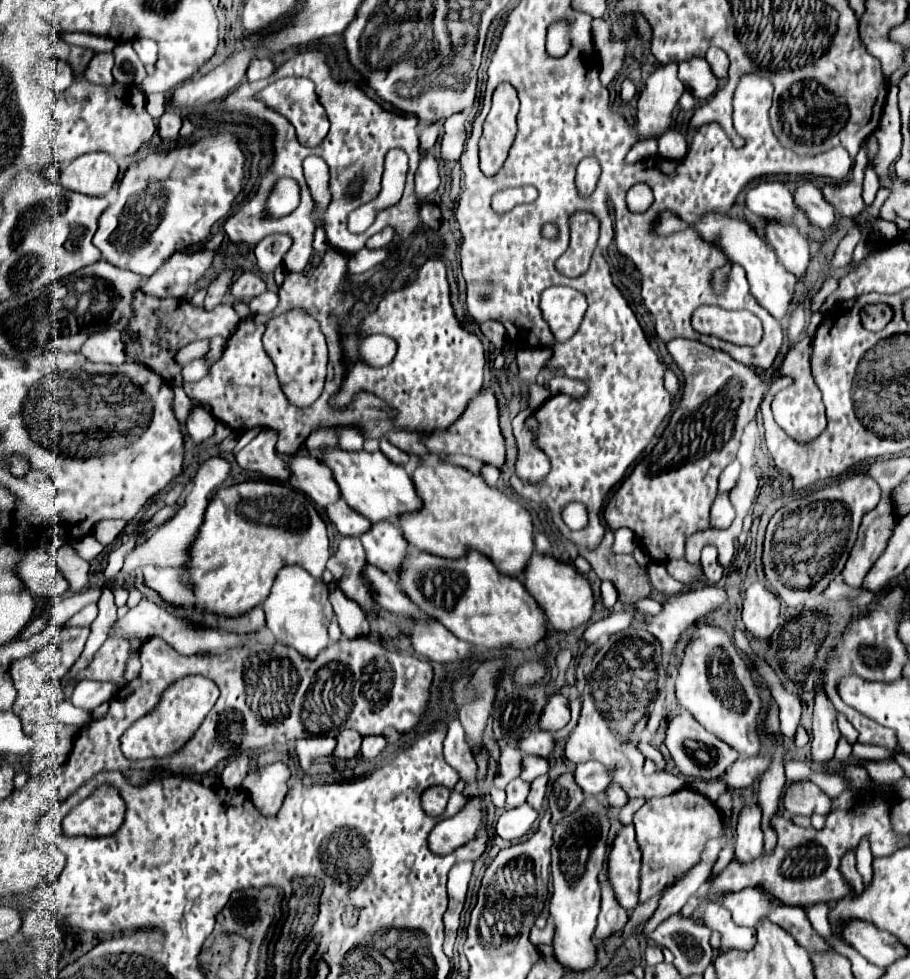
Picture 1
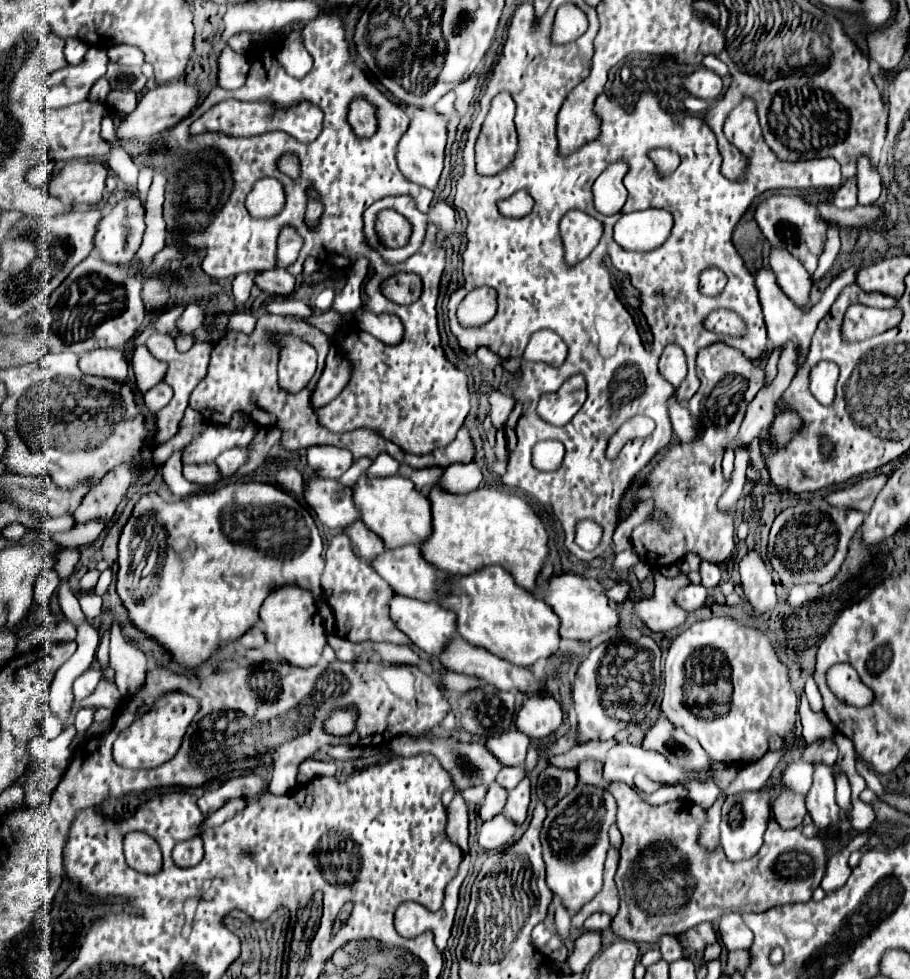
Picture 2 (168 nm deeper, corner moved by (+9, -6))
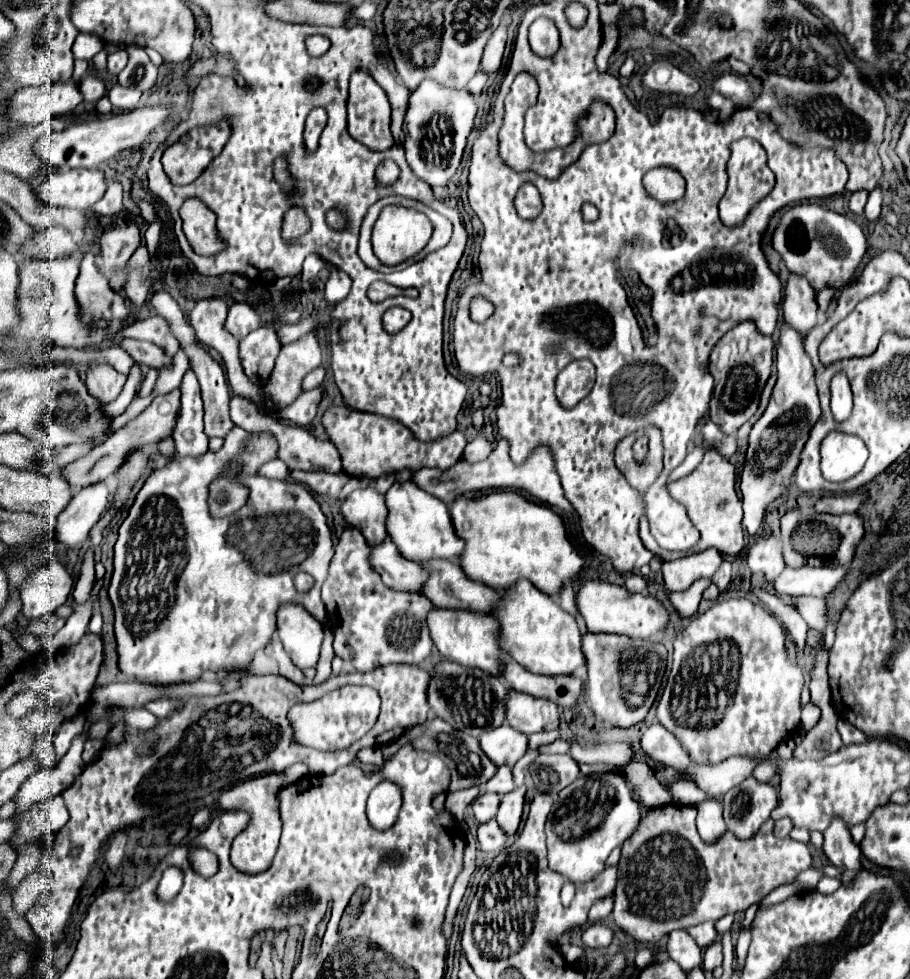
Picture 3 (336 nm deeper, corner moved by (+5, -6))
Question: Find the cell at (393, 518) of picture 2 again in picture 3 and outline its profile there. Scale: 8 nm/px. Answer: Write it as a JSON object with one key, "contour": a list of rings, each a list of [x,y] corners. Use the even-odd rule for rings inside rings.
{"contour":[[[408,480],[392,484],[392,488],[386,492],[386,508],[388,508],[386,530],[404,558],[420,562],[428,558],[454,560],[460,556],[464,542],[456,536],[448,508],[442,500],[420,490],[414,482]]]}

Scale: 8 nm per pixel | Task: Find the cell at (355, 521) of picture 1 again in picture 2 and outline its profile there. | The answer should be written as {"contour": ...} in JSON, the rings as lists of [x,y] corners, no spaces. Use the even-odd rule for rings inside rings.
{"contour":[[[356,522],[354,526],[350,526],[348,536],[352,538],[352,546],[356,556],[360,556],[362,560],[366,560],[368,564],[372,564],[372,560],[380,554],[384,554],[386,546],[380,540],[380,536],[376,536],[376,532],[372,532],[364,522]]]}

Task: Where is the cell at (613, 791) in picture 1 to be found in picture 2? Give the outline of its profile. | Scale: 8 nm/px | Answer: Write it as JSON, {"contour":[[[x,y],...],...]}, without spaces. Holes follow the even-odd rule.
{"contour":[[[612,782],[608,790],[618,802],[616,824],[624,836],[620,848],[620,866],[614,876],[620,892],[620,910],[612,918],[610,928],[624,940],[654,944],[662,934],[680,934],[700,922],[718,922],[730,912],[764,912],[780,904],[808,902],[814,888],[820,886],[826,868],[824,844],[820,838],[806,838],[798,828],[782,830],[774,820],[770,820],[760,852],[750,860],[732,864],[722,850],[706,852],[694,842],[694,814],[700,814],[700,806],[692,800],[674,800],[660,806],[650,806],[628,784]]]}

